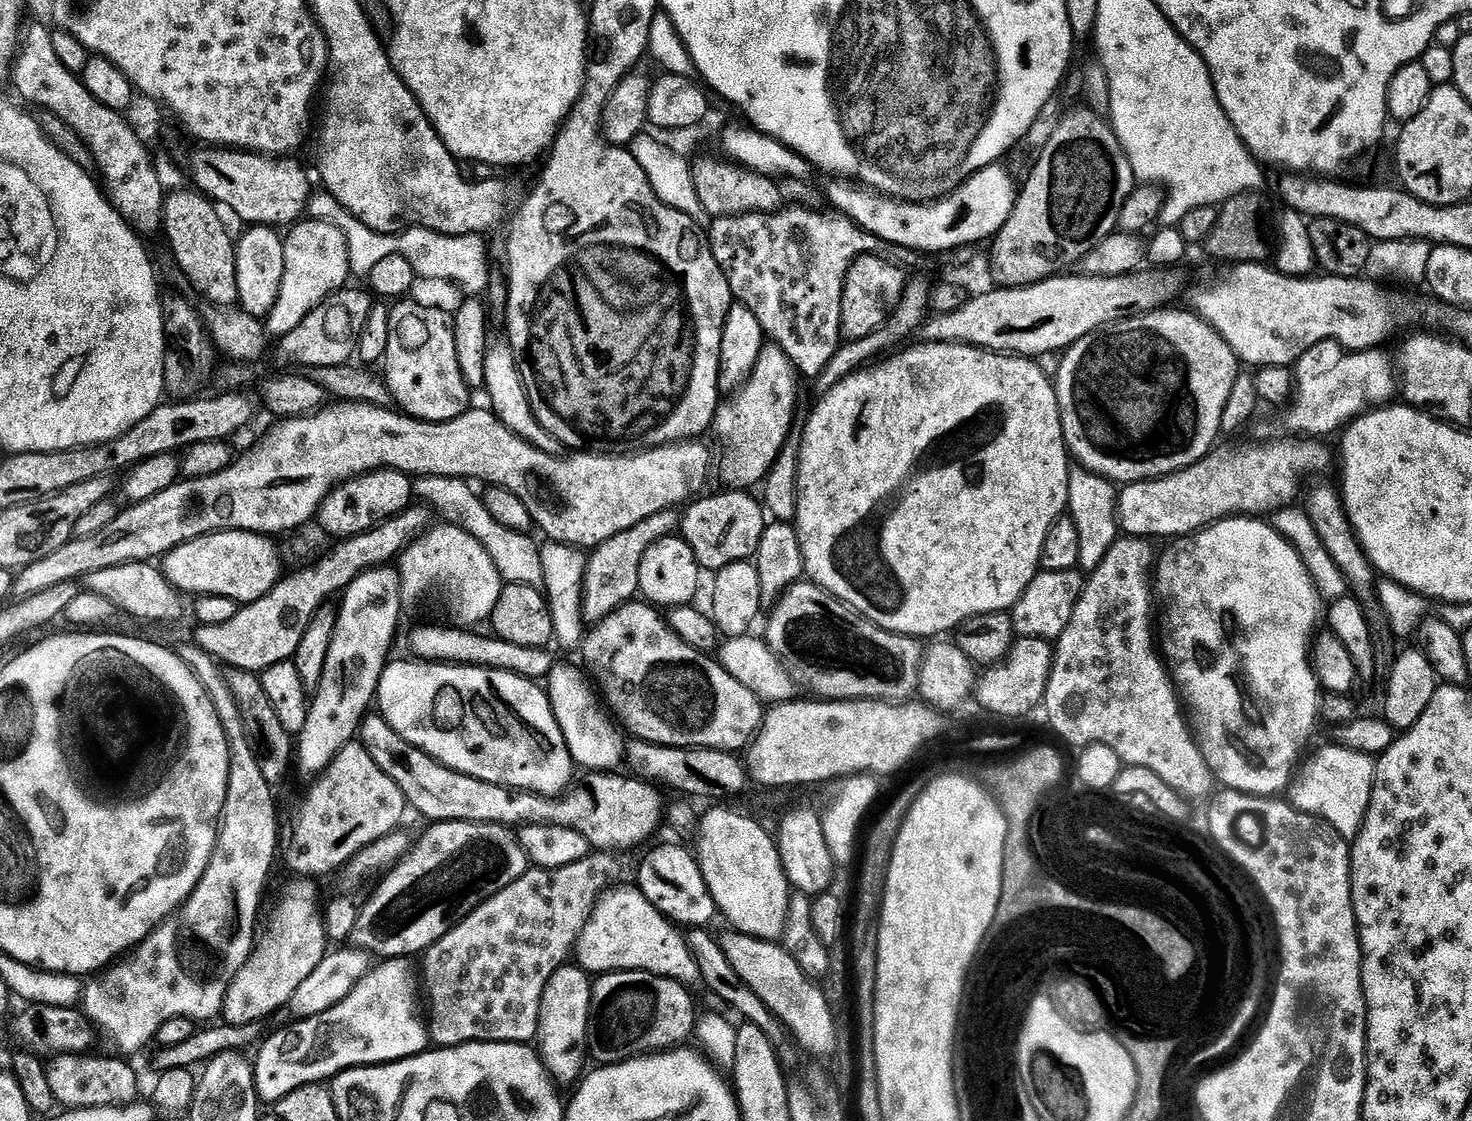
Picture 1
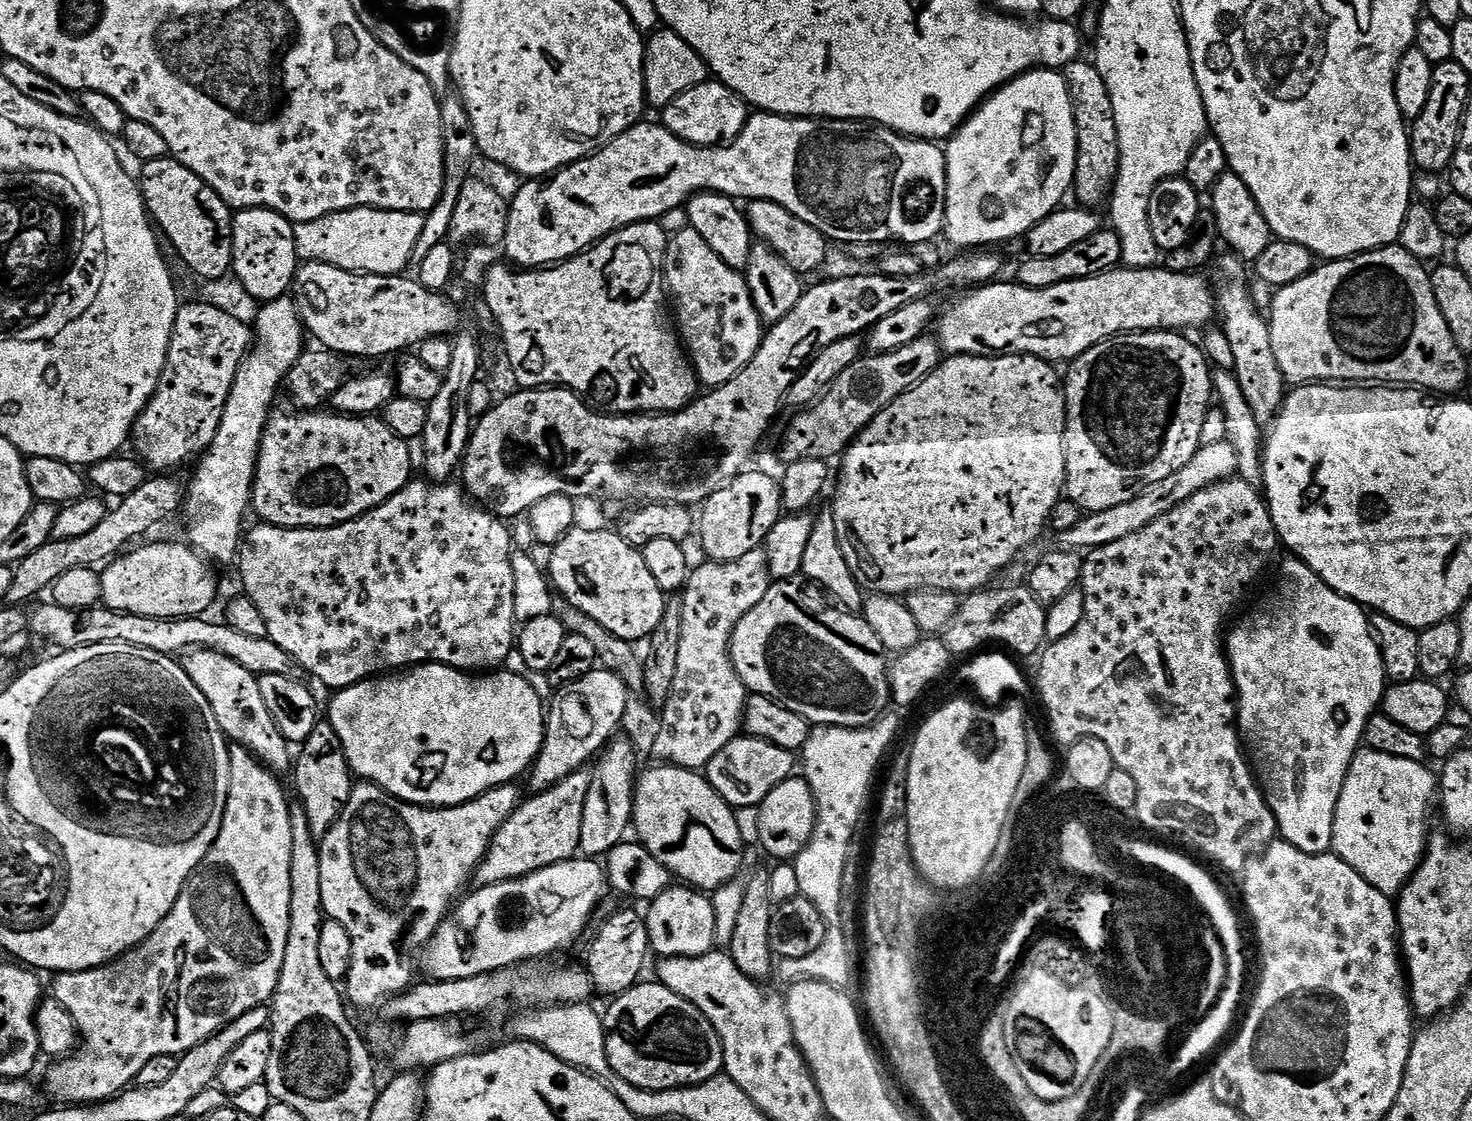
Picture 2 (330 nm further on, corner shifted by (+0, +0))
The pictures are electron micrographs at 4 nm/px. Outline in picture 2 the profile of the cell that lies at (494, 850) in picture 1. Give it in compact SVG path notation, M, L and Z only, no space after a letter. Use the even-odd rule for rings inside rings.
M581 770L554 787L535 793L531 797L533 800L525 799L492 836L488 853L474 873L475 883L483 886L501 884L503 880L520 880L540 868L573 859L580 852L582 814L591 781L591 775Z

